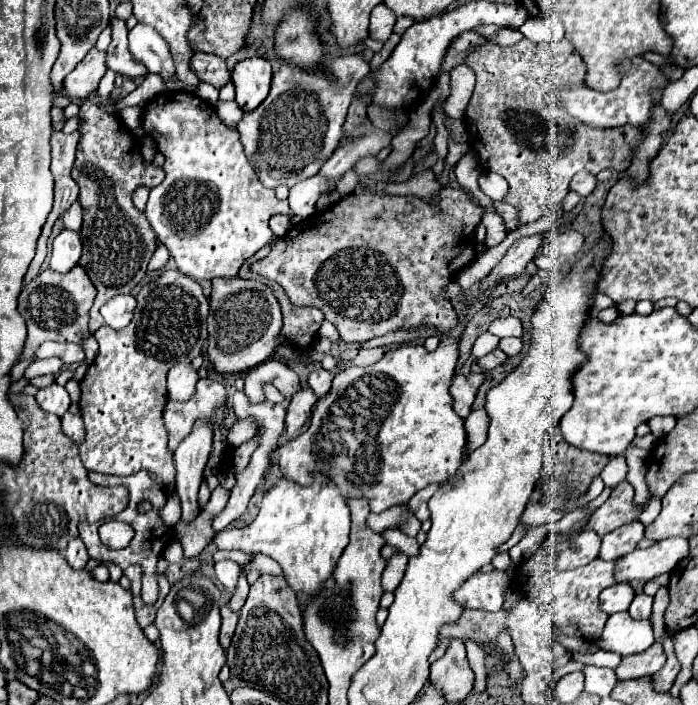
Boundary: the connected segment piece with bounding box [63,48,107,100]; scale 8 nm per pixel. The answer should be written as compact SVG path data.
M95 48L77 64L77 68L63 80L63 88L65 88L65 94L69 98L89 98L101 78L105 76L107 72L107 66L105 66L105 54L103 52L97 52Z

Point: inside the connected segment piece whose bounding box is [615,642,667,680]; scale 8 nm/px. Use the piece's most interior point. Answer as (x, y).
(646, 663)

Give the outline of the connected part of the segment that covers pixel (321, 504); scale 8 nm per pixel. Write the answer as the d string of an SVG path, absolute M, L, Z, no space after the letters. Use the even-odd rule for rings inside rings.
M317 476L309 488L303 488L281 478L281 482L265 494L257 518L247 528L221 530L213 542L219 550L267 554L285 572L283 578L289 588L311 600L323 592L323 582L333 576L337 560L349 544L349 526L349 506L331 480Z

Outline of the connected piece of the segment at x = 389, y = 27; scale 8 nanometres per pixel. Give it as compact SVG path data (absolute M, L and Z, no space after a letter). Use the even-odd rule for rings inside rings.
M379 4L377 8L373 8L371 12L371 28L369 28L369 38L379 40L379 42L387 42L387 38L393 32L393 24L395 24L395 14L385 6Z

